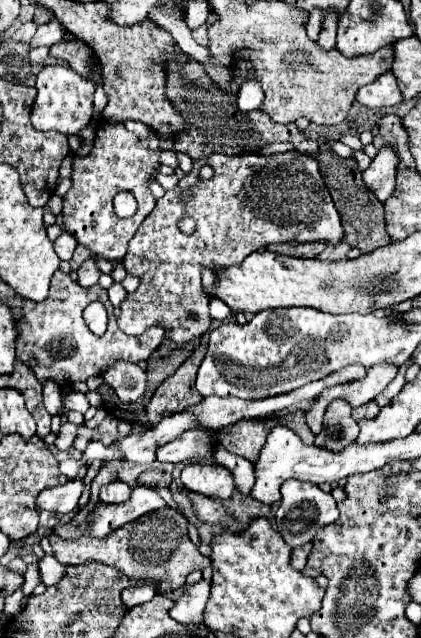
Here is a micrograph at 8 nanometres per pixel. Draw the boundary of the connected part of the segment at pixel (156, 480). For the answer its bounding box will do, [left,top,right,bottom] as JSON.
[137,468,171,488]

